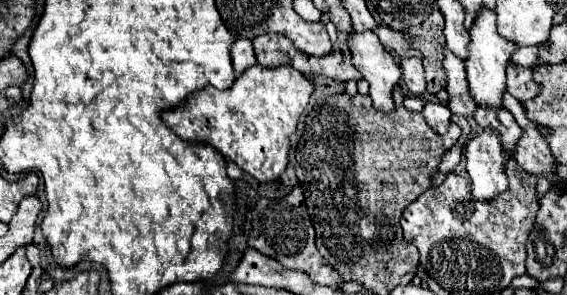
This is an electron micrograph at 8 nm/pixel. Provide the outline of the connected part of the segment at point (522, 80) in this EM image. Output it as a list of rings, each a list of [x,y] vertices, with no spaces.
[[[507,64],[507,92],[513,94],[519,102],[531,100],[539,94],[541,86],[533,80],[533,66]]]

